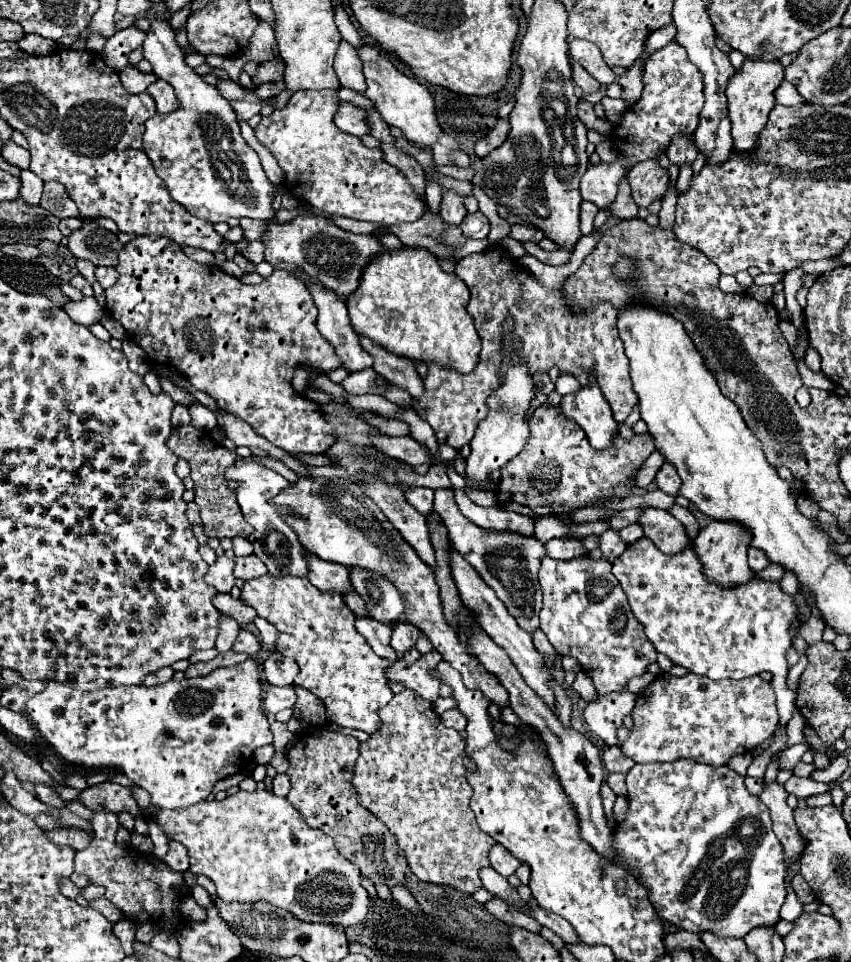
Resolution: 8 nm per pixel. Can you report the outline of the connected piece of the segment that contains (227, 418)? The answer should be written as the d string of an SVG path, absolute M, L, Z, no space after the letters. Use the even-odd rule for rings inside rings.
M215 410L213 412L217 418L217 424L225 430L225 436L235 444L235 446L247 446L251 448L253 454L257 456L271 456L277 458L281 462L285 462L293 472L297 472L299 476L309 476L307 466L295 458L291 458L287 452L283 452L281 448L269 444L265 438L261 438L259 434L253 432L253 428L249 428L247 422L243 422L241 418L225 412L225 410Z

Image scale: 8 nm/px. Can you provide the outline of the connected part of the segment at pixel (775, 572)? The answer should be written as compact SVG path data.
M769 564L765 570L759 572L759 578L763 578L763 580L781 580L783 572L785 570L781 568L781 564Z

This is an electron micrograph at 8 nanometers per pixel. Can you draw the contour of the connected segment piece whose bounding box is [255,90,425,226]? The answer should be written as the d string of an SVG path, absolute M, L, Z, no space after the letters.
M299 90L293 92L285 108L265 116L255 128L257 140L283 168L287 192L331 216L347 216L385 226L415 222L423 214L425 202L419 200L405 176L385 162L381 150L363 146L361 138L341 132L335 126L339 106L337 90Z

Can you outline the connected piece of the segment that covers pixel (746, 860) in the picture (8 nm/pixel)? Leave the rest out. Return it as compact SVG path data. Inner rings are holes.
M675 760L669 764L635 764L627 774L627 798L629 798L629 812L627 818L621 824L617 824L613 832L613 848L617 850L617 860L627 862L629 866L633 866L633 874L639 874L639 882L649 890L649 900L661 918L689 932L709 930L719 936L733 936L733 938L743 938L749 930L757 926L769 926L779 922L779 910L787 896L783 848L771 830L769 810L757 796L747 792L745 776L737 774L729 766L709 768L707 764L697 764L695 760ZM655 872L661 876L661 880L655 880Z

